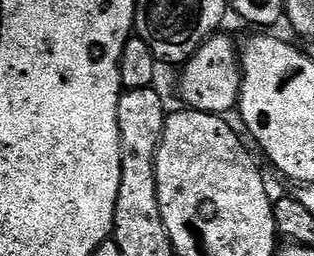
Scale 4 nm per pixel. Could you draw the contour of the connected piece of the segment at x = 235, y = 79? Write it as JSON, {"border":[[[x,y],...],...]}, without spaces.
{"border":[[[215,35],[207,39],[199,49],[181,66],[178,77],[178,97],[187,109],[216,113],[233,114],[238,108],[242,90],[242,58],[239,46],[234,46],[230,37]]]}

